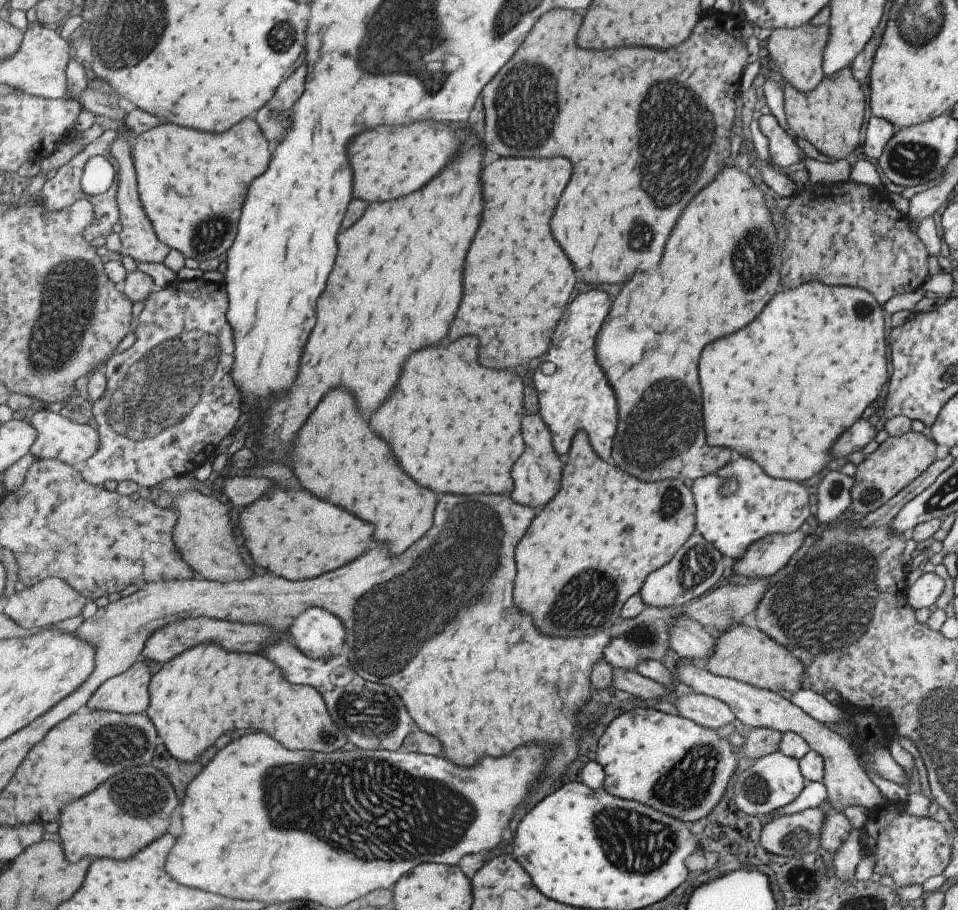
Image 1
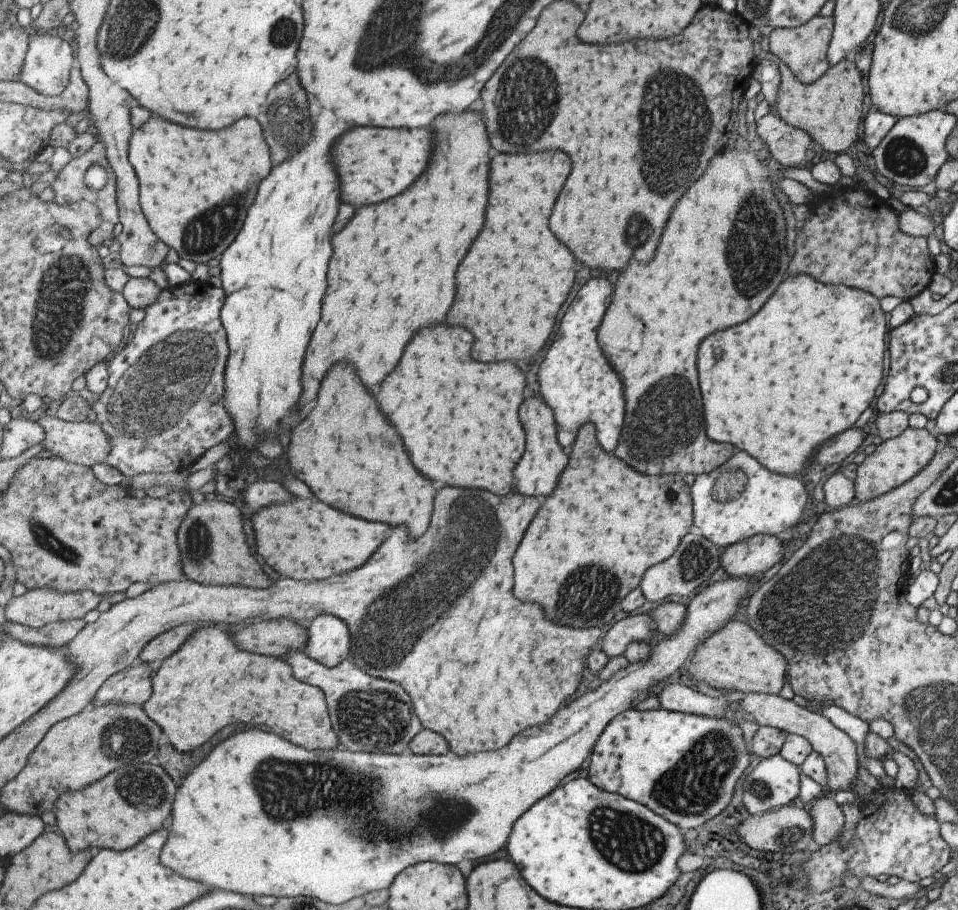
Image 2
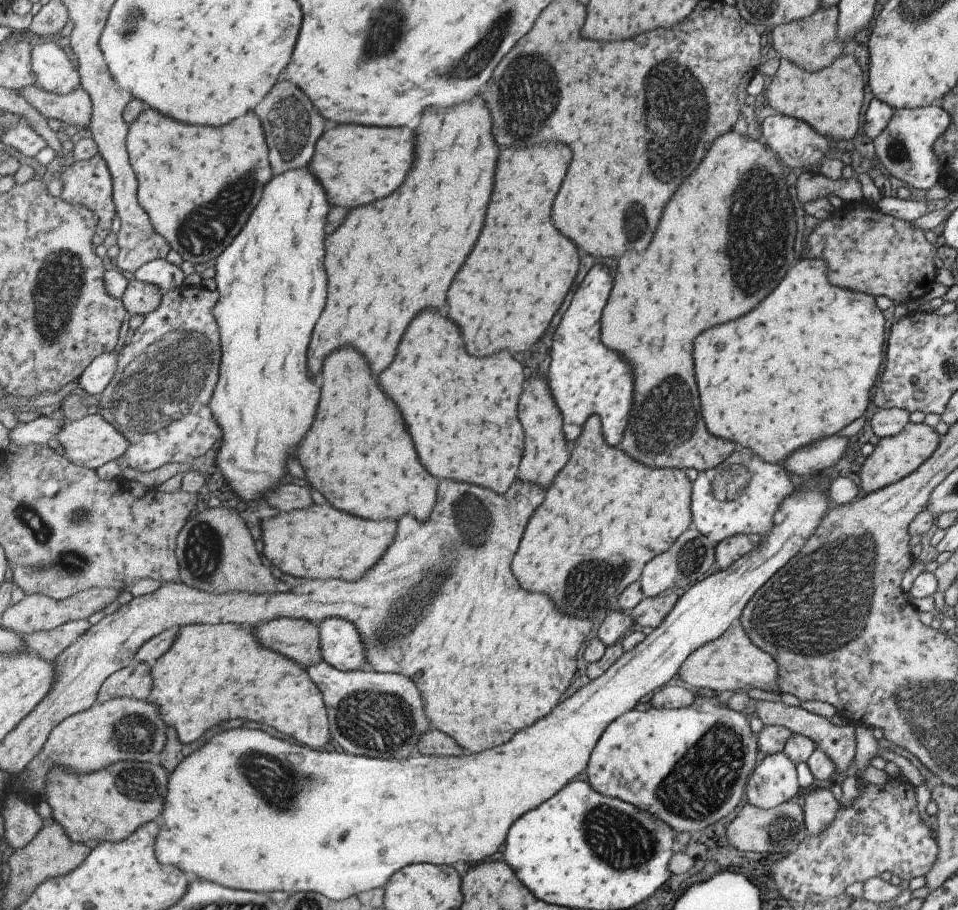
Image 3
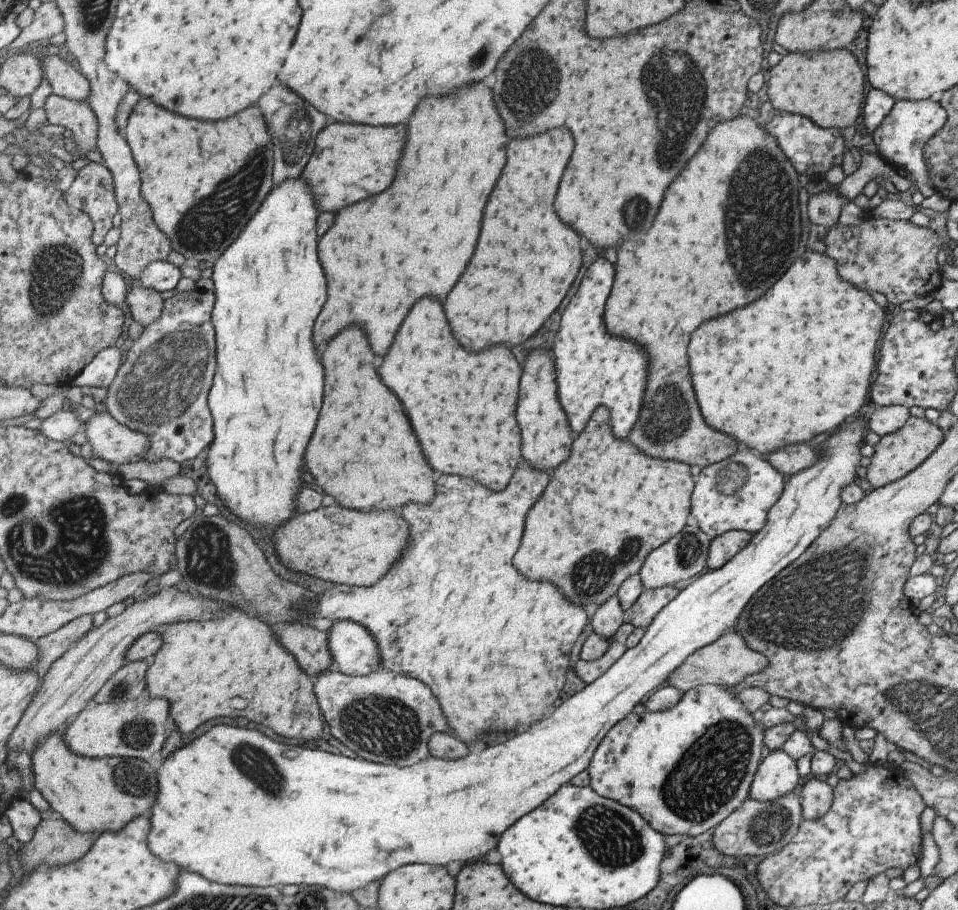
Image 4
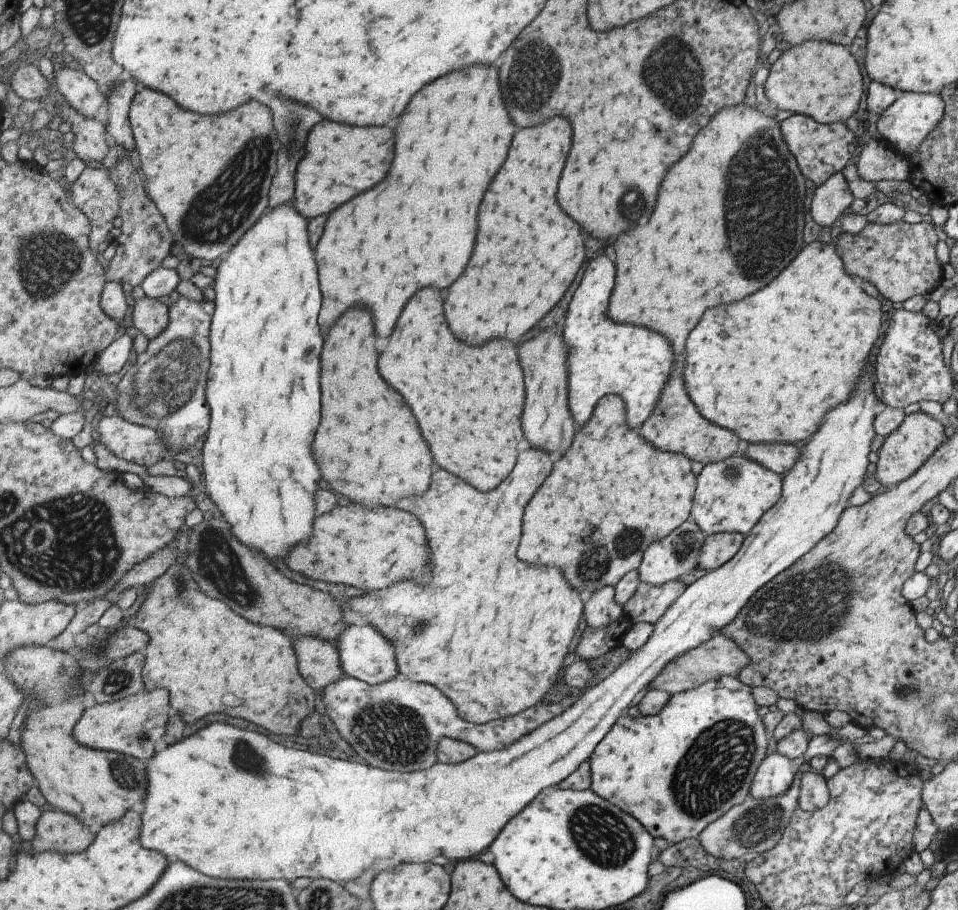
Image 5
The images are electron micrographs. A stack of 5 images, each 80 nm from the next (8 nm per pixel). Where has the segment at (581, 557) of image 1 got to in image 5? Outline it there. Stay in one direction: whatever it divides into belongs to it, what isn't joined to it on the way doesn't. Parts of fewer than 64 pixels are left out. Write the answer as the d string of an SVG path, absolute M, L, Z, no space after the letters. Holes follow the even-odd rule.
M605 397L589 420L589 426L581 428L581 436L587 438L581 444L575 444L573 450L557 462L553 474L537 492L537 498L529 502L529 510L525 510L525 538L521 540L519 558L537 566L559 564L577 594L581 590L583 596L580 597L587 604L591 594L597 594L603 586L616 587L621 578L636 571L649 542L653 544L668 537L685 522L689 508L692 508L696 476L685 456L661 452L643 440L637 430L629 428L623 398Z

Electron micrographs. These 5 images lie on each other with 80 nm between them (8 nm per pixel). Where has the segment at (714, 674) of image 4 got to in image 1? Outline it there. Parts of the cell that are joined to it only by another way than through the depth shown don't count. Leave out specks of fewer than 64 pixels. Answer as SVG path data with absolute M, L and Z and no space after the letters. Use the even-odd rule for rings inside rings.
M737 624L728 632L723 632L715 641L713 656L702 666L711 674L745 682L756 688L777 693L781 690L793 693L801 689L801 674L805 674L805 666L783 646L779 646L759 628L751 628Z

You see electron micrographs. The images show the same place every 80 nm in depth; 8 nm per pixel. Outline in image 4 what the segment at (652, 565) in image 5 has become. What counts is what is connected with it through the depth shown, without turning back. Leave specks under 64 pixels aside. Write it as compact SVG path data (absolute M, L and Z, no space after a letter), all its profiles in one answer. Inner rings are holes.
M692 521L690 526L685 526L676 537L671 538L667 543L653 550L645 558L638 574L643 588L645 590L655 590L665 586L673 586L673 584L687 580L701 572L707 566L705 558L707 558L709 542L711 540L707 537L707 534L703 534L697 528L695 522Z

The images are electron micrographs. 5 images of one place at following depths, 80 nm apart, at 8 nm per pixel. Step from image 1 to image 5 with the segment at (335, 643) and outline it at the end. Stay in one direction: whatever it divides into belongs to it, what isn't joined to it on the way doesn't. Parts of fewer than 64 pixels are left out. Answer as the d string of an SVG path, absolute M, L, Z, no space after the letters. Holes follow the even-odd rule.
M349 624L341 638L336 641L341 660L341 668L349 677L356 677L367 683L381 684L400 676L400 664L397 662L396 647L393 642L385 638L377 628L371 625L356 626Z

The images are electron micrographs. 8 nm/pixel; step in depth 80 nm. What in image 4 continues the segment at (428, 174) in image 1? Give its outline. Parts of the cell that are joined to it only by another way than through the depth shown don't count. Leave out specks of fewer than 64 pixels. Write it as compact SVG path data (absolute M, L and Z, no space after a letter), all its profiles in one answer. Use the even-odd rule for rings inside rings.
M329 124L317 138L313 160L303 170L303 180L317 196L321 210L339 212L373 194L381 194L397 176L397 166L405 148L405 126L359 126Z

